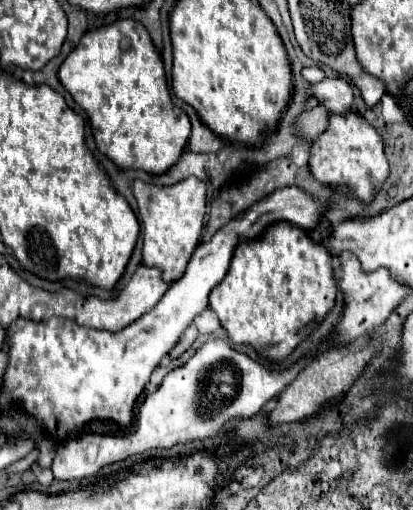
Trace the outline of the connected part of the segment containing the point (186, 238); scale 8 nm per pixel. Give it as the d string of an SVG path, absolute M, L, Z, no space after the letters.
M140 179L132 183L132 193L138 201L138 213L144 223L142 235L142 265L158 267L162 271L162 279L166 283L174 283L184 275L184 269L194 253L196 245L200 243L202 225L204 225L204 199L206 199L206 185L196 179L184 179L170 187L148 185Z

